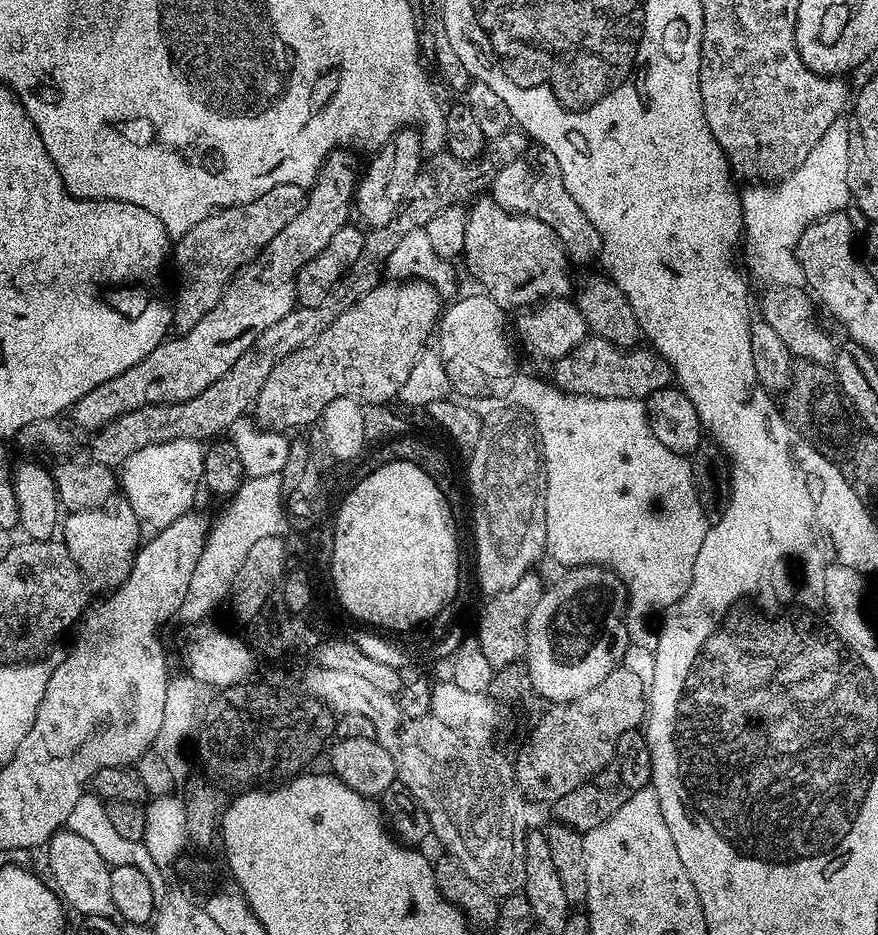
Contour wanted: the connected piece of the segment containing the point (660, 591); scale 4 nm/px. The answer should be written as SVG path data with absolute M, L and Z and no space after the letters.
M524 380L511 385L516 392L516 400L520 400L520 410L529 417L538 419L538 435L540 447L544 453L544 470L553 485L560 484L560 508L549 506L546 510L546 552L556 564L561 564L561 569L609 568L616 573L628 587L630 612L636 616L656 616L667 613L675 608L680 599L688 592L694 578L694 562L698 562L698 550L702 550L702 542L709 530L708 517L700 505L700 497L696 494L696 478L692 474L692 464L677 452L666 450L658 438L654 438L654 430L650 430L648 410L644 400L631 400L630 398L594 398L593 396L569 396L561 392L551 383L543 384L540 380Z

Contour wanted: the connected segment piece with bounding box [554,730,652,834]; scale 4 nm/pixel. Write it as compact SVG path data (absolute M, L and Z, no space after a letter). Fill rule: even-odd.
M637 730L622 734L622 738L618 738L616 743L616 753L601 772L597 772L592 779L583 780L581 784L574 786L570 794L562 794L562 798L555 800L555 819L559 823L576 828L581 834L594 830L594 826L606 822L606 818L610 818L610 814L614 814L614 810L618 810L618 806L626 802L626 798L630 798L638 790L649 787L651 779L652 759L645 733Z

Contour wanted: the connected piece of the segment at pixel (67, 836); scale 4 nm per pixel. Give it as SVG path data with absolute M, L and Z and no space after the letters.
M61 830L49 838L46 851L48 851L48 872L52 875L53 880L51 880L51 883L58 889L58 895L61 901L63 901L71 911L73 908L76 914L86 916L107 916L109 918L116 916L116 907L112 899L110 899L110 890L108 889L108 883L110 882L110 865L107 861L101 859L98 852L96 852L95 848L88 843L88 841L79 837L76 833Z

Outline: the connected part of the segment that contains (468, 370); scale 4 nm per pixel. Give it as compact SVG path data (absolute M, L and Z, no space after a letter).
M477 293L455 299L452 302L454 304L443 311L438 324L438 351L443 358L444 368L448 371L453 389L468 396L480 396L498 389L513 376L510 368L516 364L515 347L505 309L487 293Z

